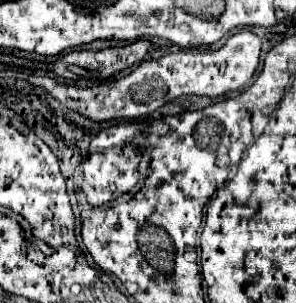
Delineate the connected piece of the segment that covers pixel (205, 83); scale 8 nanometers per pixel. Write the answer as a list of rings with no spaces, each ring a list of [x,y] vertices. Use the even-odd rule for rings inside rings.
[[[241,30],[227,38],[225,46],[221,50],[213,52],[177,52],[177,54],[165,54],[159,60],[143,62],[125,78],[107,84],[97,86],[91,90],[81,90],[73,86],[63,86],[53,78],[45,76],[45,90],[57,98],[63,106],[67,106],[73,112],[79,112],[95,122],[113,120],[113,118],[125,118],[125,120],[137,120],[145,114],[155,112],[167,102],[179,98],[179,96],[199,95],[217,98],[227,92],[241,90],[255,74],[259,66],[259,54],[261,54],[261,40],[251,30]]]

